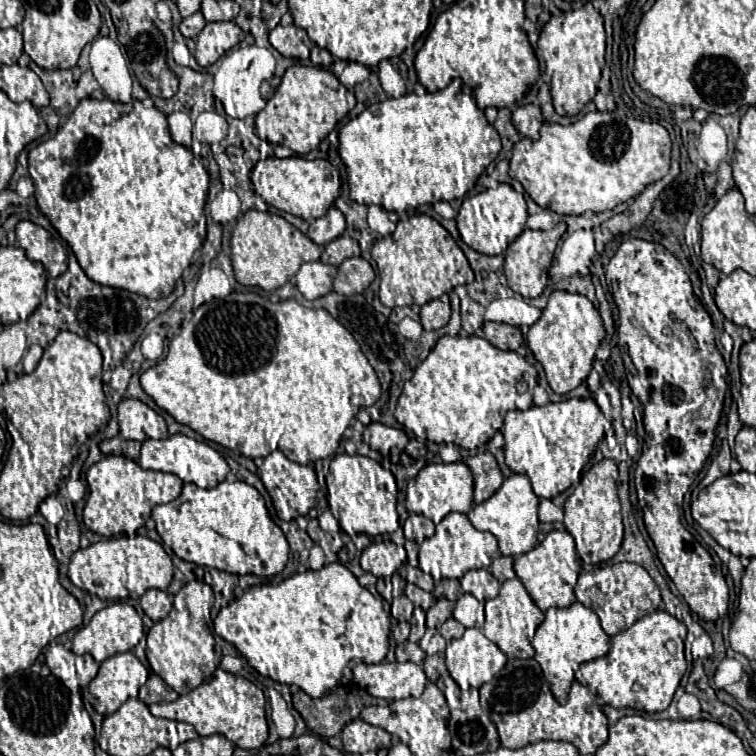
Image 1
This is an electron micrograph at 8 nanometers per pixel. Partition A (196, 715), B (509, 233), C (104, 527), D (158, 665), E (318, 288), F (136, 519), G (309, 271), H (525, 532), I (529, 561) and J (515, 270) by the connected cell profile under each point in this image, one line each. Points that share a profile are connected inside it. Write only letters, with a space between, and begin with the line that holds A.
A
B
C F
D
E G
H
I
J

